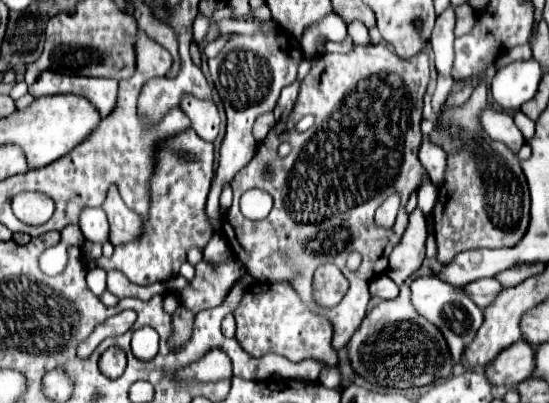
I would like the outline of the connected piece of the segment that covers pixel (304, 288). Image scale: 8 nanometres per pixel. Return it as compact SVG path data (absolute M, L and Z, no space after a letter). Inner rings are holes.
M354 45L350 53L326 53L310 57L312 69L304 77L300 85L300 95L296 99L296 105L292 109L292 115L286 125L276 125L264 141L260 141L256 155L252 161L232 179L234 189L234 203L228 209L228 215L224 217L222 231L230 243L230 251L242 261L246 267L246 273L252 275L256 281L292 281L306 305L332 321L334 325L334 349L344 347L350 341L350 335L358 329L366 315L366 307L370 301L368 283L388 267L388 257L394 251L394 247L402 241L402 235L408 227L408 213L404 209L408 197L412 191L418 189L422 181L424 167L418 161L418 151L422 143L422 97L426 93L428 81L430 81L430 63L428 55L420 51L418 55L410 59L400 59L396 53L388 51L386 45ZM312 113L316 117L316 123L304 131L296 133L294 125L302 119L302 115ZM288 141L292 145L292 153L284 159L278 159L276 149L280 143ZM272 167L272 175L266 173L266 169ZM260 187L266 189L274 197L274 209L264 221L248 221L244 215L240 215L240 195L250 189ZM392 193L400 195L400 211L396 217L396 225L390 231L376 231L374 227L374 211L384 203L386 197ZM352 251L358 251L362 255L362 263L356 271L346 267L346 259ZM284 257L290 257L294 265L286 265ZM324 263L334 263L340 271L344 271L346 279L350 281L350 289L344 295L344 299L324 309L312 299L312 277L316 267ZM296 271L302 271L300 277L296 277Z

